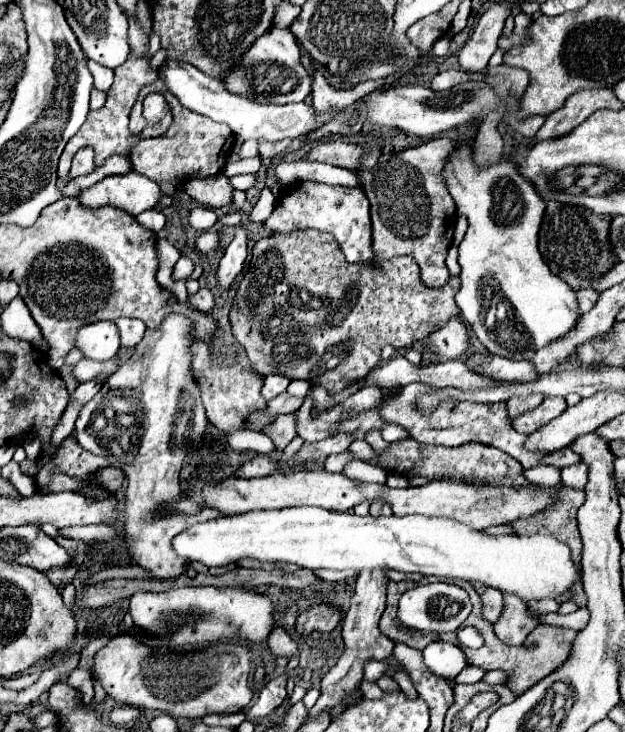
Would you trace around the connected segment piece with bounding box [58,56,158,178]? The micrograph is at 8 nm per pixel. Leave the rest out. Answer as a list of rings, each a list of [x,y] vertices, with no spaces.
[[[130,56],[122,66],[118,66],[114,72],[116,72],[116,76],[114,76],[112,88],[108,90],[106,104],[104,104],[100,110],[92,110],[92,112],[88,114],[86,122],[82,124],[82,128],[68,140],[68,146],[64,148],[64,154],[60,156],[58,178],[66,178],[66,176],[68,176],[68,172],[70,172],[70,162],[72,162],[74,154],[76,154],[80,148],[84,148],[84,146],[94,148],[94,152],[96,152],[96,158],[94,158],[96,166],[104,166],[104,162],[106,162],[110,156],[114,156],[114,154],[128,156],[128,154],[132,152],[132,146],[142,140],[142,136],[136,138],[136,136],[128,130],[128,114],[130,114],[130,110],[132,110],[132,106],[134,106],[134,102],[136,102],[136,98],[138,98],[138,92],[140,92],[144,86],[156,82],[158,74],[156,74],[156,70],[150,68],[148,60],[145,58],[132,58],[132,56]]]

